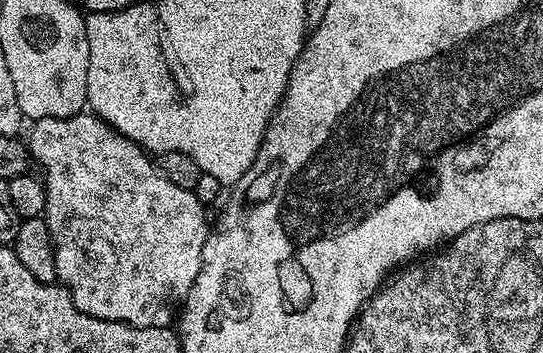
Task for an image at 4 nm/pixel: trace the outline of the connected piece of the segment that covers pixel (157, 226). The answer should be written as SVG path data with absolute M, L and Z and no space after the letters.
M78 114L67 118L43 118L32 121L31 127L33 129L30 130L29 136L27 135L27 147L30 157L36 163L37 160L41 163L42 170L40 169L40 171L43 173L47 190L47 206L43 219L48 226L55 250L57 280L68 288L75 306L79 306L79 310L83 310L83 314L91 314L95 318L107 322L130 324L136 328L170 327L178 315L179 306L184 304L201 269L203 246L205 239L209 237L210 229L207 220L205 224L206 205L199 202L196 191L183 190L183 186L175 186L175 182L171 182L171 178L167 178L161 173L160 167L155 163L154 157L150 153L140 148L134 140L128 140L126 136L119 134L111 125L104 124L98 116Z

